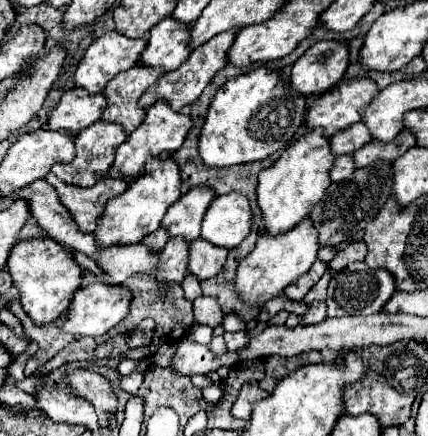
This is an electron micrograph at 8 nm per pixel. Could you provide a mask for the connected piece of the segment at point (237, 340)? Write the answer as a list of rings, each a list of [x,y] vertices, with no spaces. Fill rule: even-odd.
[[[240,330],[240,332],[224,332],[223,338],[228,350],[240,350],[244,348],[246,340],[248,340],[248,330]]]

